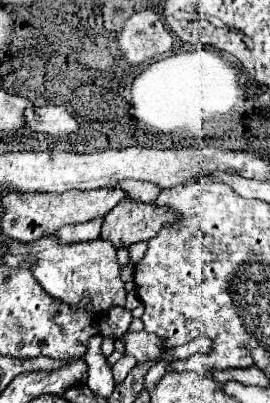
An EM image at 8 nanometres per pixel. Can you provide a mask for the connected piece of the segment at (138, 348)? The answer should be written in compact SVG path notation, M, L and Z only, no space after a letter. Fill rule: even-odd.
M128 332L126 334L126 354L134 356L138 360L138 364L146 362L146 360L156 360L164 354L164 350L160 348L160 338L156 338L156 334L150 332Z

